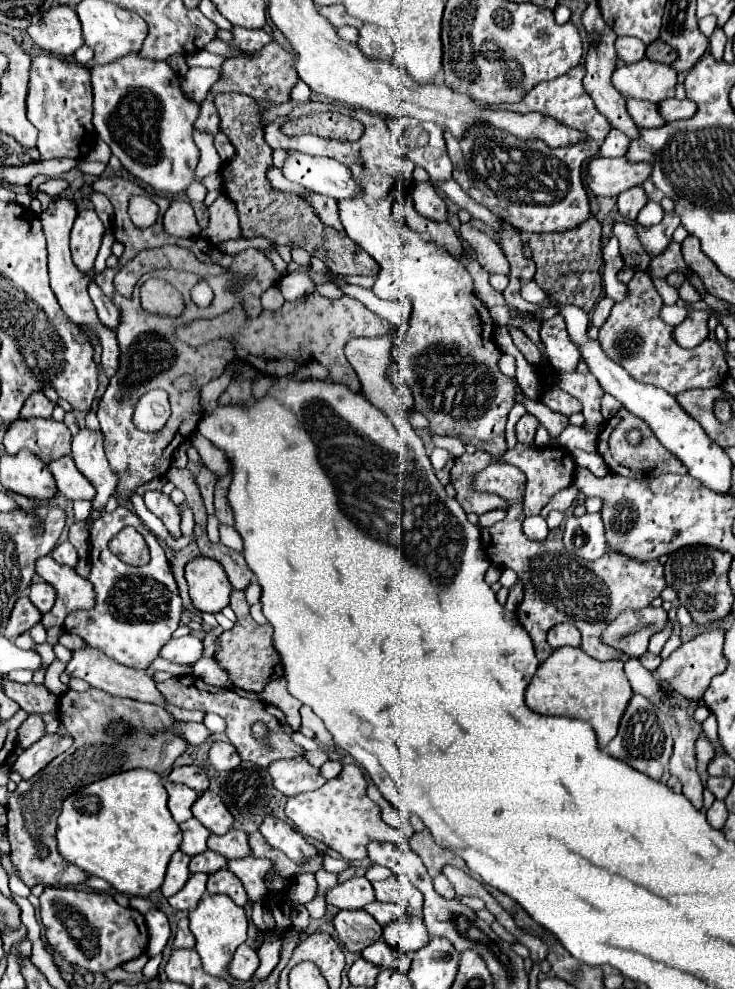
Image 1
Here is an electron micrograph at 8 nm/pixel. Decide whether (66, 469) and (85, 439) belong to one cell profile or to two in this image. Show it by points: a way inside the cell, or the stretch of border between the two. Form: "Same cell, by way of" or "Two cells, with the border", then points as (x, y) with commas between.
Two cells, with the border (71, 456), (74, 459), (74, 462), (76, 463), (78, 470), (94, 485), (97, 494), (94, 500), (92, 500), (92, 502)

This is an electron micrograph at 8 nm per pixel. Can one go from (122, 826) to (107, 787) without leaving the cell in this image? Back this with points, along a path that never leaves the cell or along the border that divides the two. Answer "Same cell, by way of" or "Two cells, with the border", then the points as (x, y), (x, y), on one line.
Same cell, by way of (115, 807)

